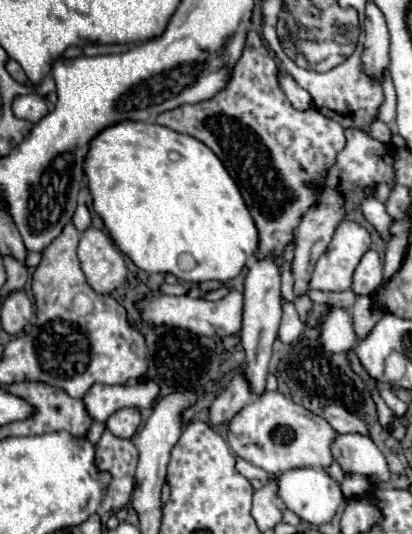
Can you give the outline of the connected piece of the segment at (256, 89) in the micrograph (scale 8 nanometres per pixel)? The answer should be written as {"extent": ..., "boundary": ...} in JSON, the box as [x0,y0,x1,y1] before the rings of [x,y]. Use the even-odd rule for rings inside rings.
{"extent":[156,31,344,267],"boundary":[[[250,31],[244,55],[236,63],[232,79],[224,91],[208,103],[184,105],[160,113],[156,123],[192,135],[218,155],[228,175],[238,185],[238,191],[256,223],[256,257],[272,257],[274,263],[282,267],[284,249],[292,243],[302,215],[316,201],[316,183],[326,177],[328,169],[336,163],[338,151],[344,149],[344,129],[336,121],[324,119],[316,109],[294,109],[278,87],[276,67],[278,63],[270,49],[264,41],[260,45],[260,35]],[[282,127],[284,143],[278,139],[278,129]]]}

